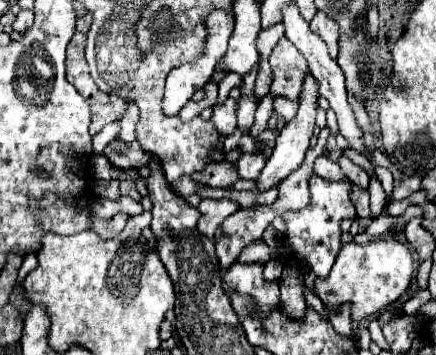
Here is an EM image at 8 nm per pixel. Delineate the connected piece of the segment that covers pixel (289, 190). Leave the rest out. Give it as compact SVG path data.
M322 129L318 135L318 143L308 149L304 163L300 165L298 171L290 173L282 185L278 185L278 199L272 205L260 207L260 211L270 211L274 215L282 215L284 211L298 211L304 209L310 203L310 193L308 193L308 181L312 177L312 165L314 159L324 155L326 149L326 139L330 135L330 129Z

